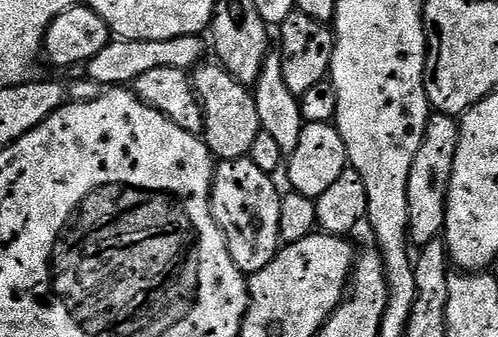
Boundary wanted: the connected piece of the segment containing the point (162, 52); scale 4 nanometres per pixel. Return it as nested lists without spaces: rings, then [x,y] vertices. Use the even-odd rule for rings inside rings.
[[[203,35],[170,38],[162,42],[116,38],[109,42],[106,50],[102,50],[102,54],[98,54],[91,60],[86,71],[89,72],[87,72],[87,75],[93,85],[103,86],[108,90],[121,86],[132,86],[135,85],[138,78],[142,78],[150,70],[166,70],[169,68],[170,70],[188,72],[195,69],[205,59],[204,48],[206,52],[206,40]]]

